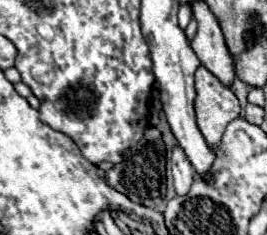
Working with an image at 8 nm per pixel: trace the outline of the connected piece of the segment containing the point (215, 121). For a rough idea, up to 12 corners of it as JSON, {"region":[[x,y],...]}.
{"region":[[195,71],[197,125],[217,147],[241,113],[235,93]]}

